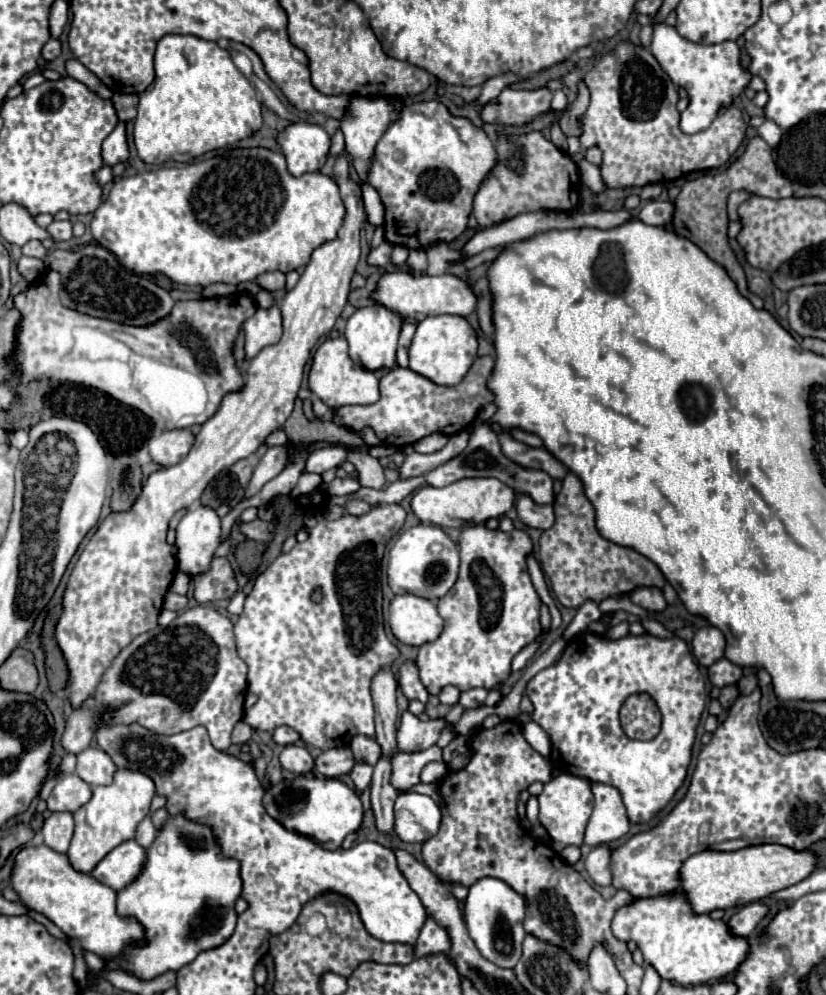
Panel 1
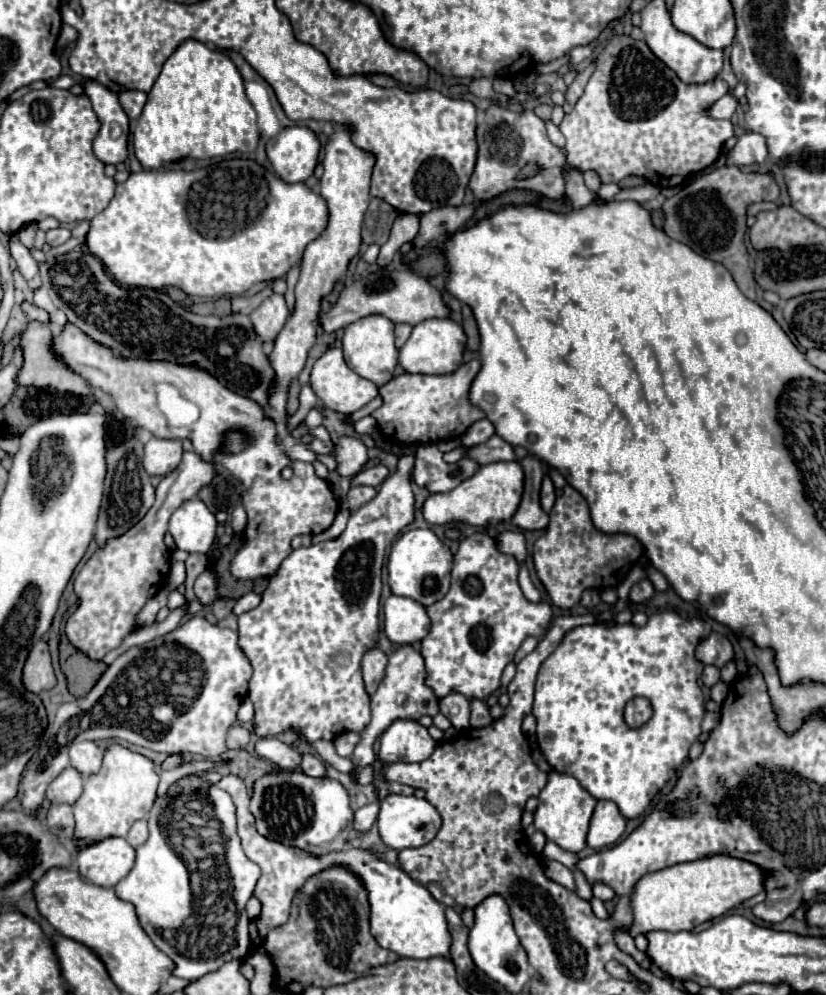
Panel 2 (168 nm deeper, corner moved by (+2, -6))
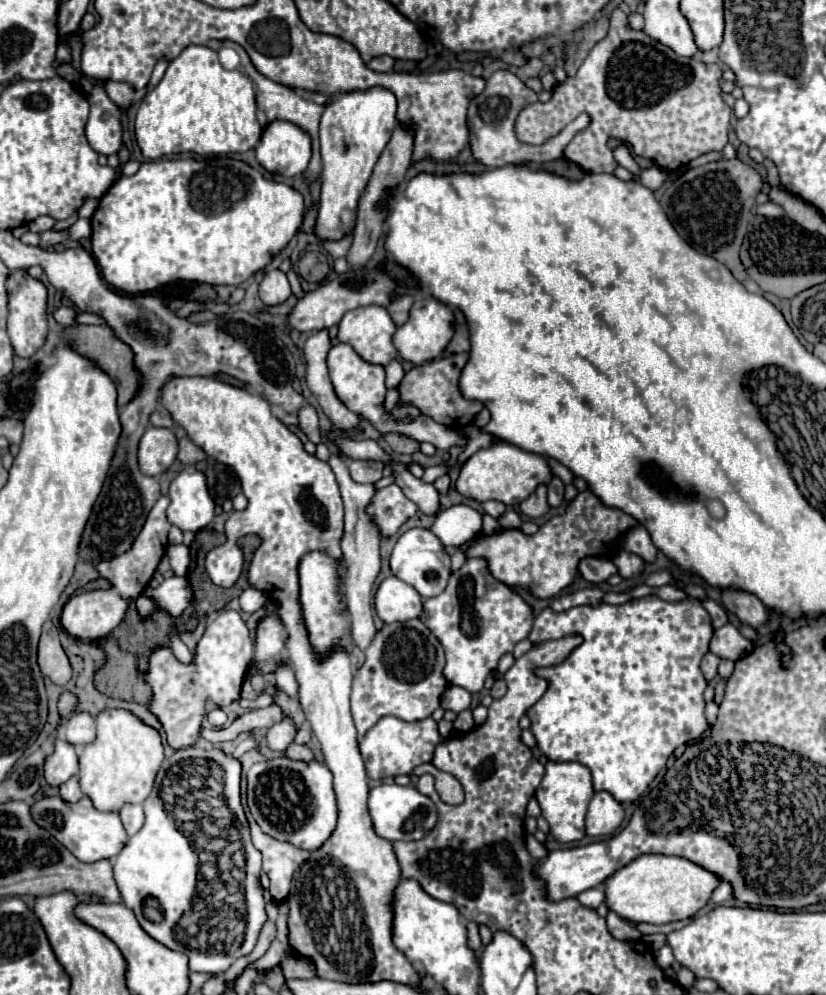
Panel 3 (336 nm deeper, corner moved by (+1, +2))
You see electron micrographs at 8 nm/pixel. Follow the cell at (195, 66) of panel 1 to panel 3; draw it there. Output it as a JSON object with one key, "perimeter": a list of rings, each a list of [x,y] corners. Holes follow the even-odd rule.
{"perimeter":[[[188,45],[176,59],[170,61],[162,81],[142,99],[136,115],[136,143],[148,159],[172,153],[194,153],[198,156],[244,153],[258,143],[260,135],[262,127],[256,119],[252,79],[238,69],[226,71],[218,61],[218,53],[204,45]]]}

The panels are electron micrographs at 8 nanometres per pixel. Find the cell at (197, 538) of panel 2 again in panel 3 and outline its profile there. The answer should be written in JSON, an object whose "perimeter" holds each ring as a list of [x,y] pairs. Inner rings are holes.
{"perimeter":[[[180,471],[168,489],[168,521],[182,531],[198,533],[214,519],[214,501],[200,471]]]}

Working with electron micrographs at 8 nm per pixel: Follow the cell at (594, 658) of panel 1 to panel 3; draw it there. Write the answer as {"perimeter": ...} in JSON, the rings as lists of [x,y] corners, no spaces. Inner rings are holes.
{"perimeter":[[[642,597],[622,605],[580,605],[562,613],[546,607],[534,619],[528,639],[538,643],[570,633],[580,633],[584,643],[576,647],[564,663],[536,669],[536,675],[548,679],[550,687],[544,697],[526,711],[530,731],[550,761],[576,761],[586,765],[592,771],[594,791],[610,791],[620,803],[636,801],[666,765],[674,749],[698,741],[708,729],[702,697],[706,679],[700,671],[700,661],[708,653],[708,643],[714,633],[710,615],[702,603],[692,597],[674,603],[658,597]]]}

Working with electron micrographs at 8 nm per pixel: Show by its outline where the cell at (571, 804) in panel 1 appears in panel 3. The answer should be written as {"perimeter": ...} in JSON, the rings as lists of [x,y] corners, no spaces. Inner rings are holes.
{"perimeter":[[[546,763],[546,773],[540,787],[536,789],[536,799],[542,807],[542,817],[548,821],[550,833],[556,841],[572,843],[584,837],[584,815],[592,795],[592,773],[588,767],[584,767],[582,763]]]}

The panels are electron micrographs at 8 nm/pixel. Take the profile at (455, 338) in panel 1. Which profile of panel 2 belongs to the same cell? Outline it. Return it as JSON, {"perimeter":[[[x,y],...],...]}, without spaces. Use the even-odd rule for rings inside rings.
{"perimeter":[[[427,319],[413,327],[411,337],[399,349],[399,363],[407,373],[423,375],[451,375],[463,363],[463,353],[467,349],[467,337],[463,327],[453,319]]]}

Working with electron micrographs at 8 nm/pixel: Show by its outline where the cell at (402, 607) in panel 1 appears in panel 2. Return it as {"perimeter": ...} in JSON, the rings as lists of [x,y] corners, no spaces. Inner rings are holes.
{"perimeter":[[[391,595],[383,605],[385,635],[395,645],[421,643],[431,627],[431,619],[425,607],[413,599]]]}

